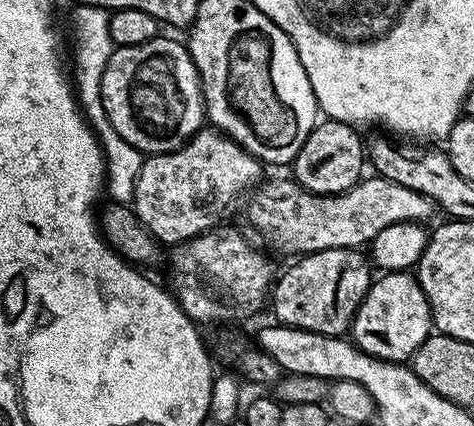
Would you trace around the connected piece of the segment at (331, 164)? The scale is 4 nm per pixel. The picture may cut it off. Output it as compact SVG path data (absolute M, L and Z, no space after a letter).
M320 121L301 144L293 163L294 181L314 194L340 194L360 181L365 166L365 142L359 139L360 131L348 122Z

